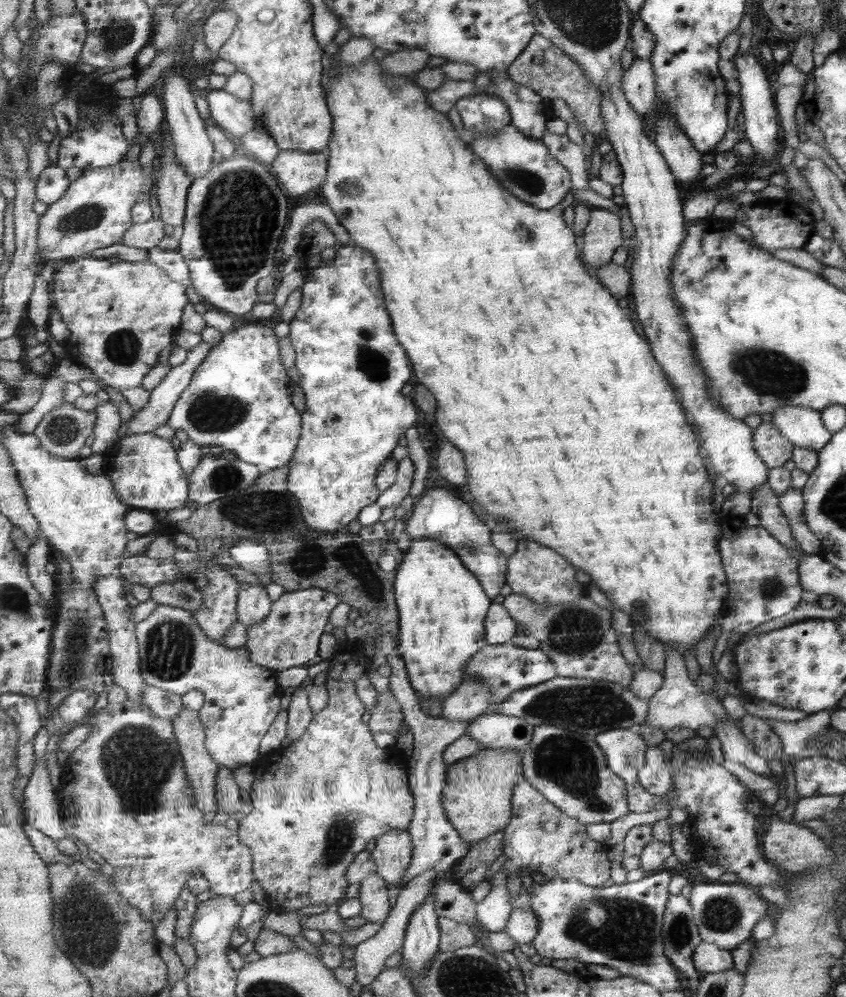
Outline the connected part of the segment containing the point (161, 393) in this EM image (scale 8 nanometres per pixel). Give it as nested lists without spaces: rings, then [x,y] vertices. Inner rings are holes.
[[[201,342],[198,347],[190,350],[187,360],[185,360],[181,366],[172,367],[160,384],[153,389],[147,404],[135,413],[132,422],[124,422],[122,424],[120,438],[122,439],[124,436],[133,436],[134,434],[154,432],[158,426],[167,424],[174,411],[176,402],[181,398],[183,392],[187,390],[187,387],[193,382],[193,376],[195,376],[197,368],[205,362],[205,359],[209,356],[213,347],[213,344]]]

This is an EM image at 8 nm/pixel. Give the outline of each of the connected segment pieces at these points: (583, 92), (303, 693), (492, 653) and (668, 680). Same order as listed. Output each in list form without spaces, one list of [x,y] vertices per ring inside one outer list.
[[[537,34],[528,45],[523,54],[509,66],[508,78],[517,84],[532,88],[544,98],[561,98],[575,116],[580,130],[586,132],[586,136],[592,135],[596,140],[600,139],[604,135],[605,119],[602,117],[602,92],[598,86],[585,76],[579,63],[575,63],[569,54],[557,48],[543,35]]]
[[[298,688],[292,694],[288,715],[289,744],[293,744],[299,737],[308,732],[309,724],[316,715],[310,705],[309,691],[306,688]]]
[[[511,642],[503,645],[485,645],[485,648],[466,666],[465,679],[475,677],[492,688],[491,708],[500,705],[509,694],[515,693],[516,690],[552,681],[557,675],[556,664],[543,650],[519,647]]]
[[[675,647],[664,651],[660,659],[664,661],[662,668],[663,682],[661,688],[653,694],[650,700],[648,717],[645,724],[660,728],[665,732],[674,726],[690,728],[694,731],[702,726],[712,728],[719,719],[724,721],[729,719],[733,722],[722,707],[719,698],[701,692],[699,687],[695,686],[691,678],[687,676],[683,657]]]

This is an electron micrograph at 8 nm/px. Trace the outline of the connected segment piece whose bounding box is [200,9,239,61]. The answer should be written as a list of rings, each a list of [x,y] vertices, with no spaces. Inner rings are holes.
[[[224,9],[206,19],[200,31],[213,60],[220,58],[222,46],[235,34],[237,24],[239,24],[239,17]]]

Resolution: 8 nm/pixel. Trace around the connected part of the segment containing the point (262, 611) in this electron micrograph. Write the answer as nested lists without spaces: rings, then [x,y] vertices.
[[[240,582],[238,603],[239,622],[249,630],[251,625],[265,622],[265,618],[271,612],[273,599],[265,586],[259,587],[249,582]]]

